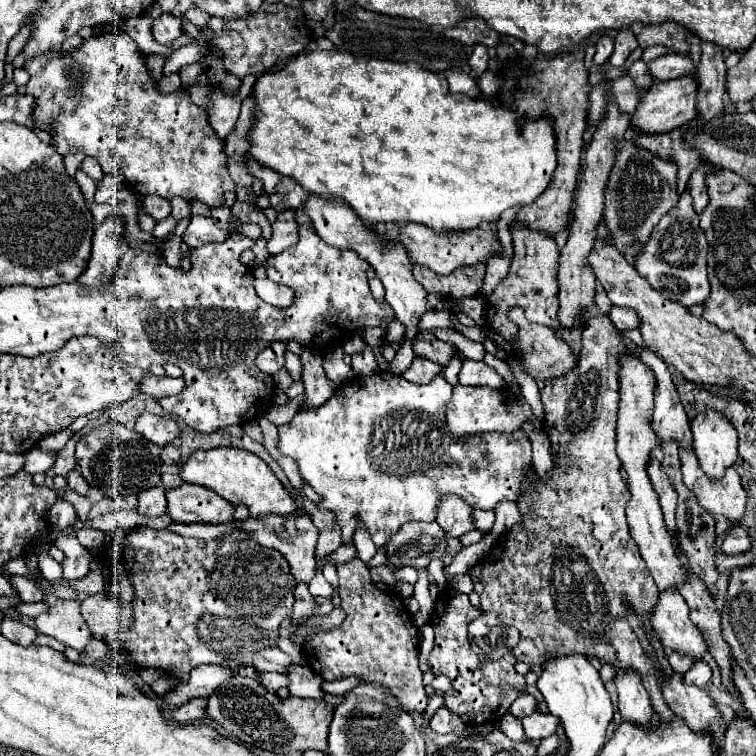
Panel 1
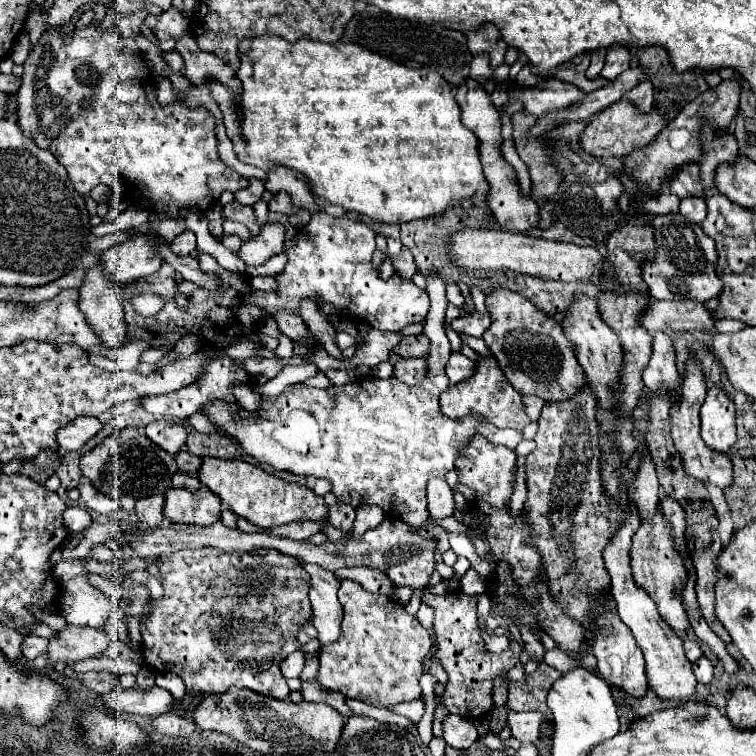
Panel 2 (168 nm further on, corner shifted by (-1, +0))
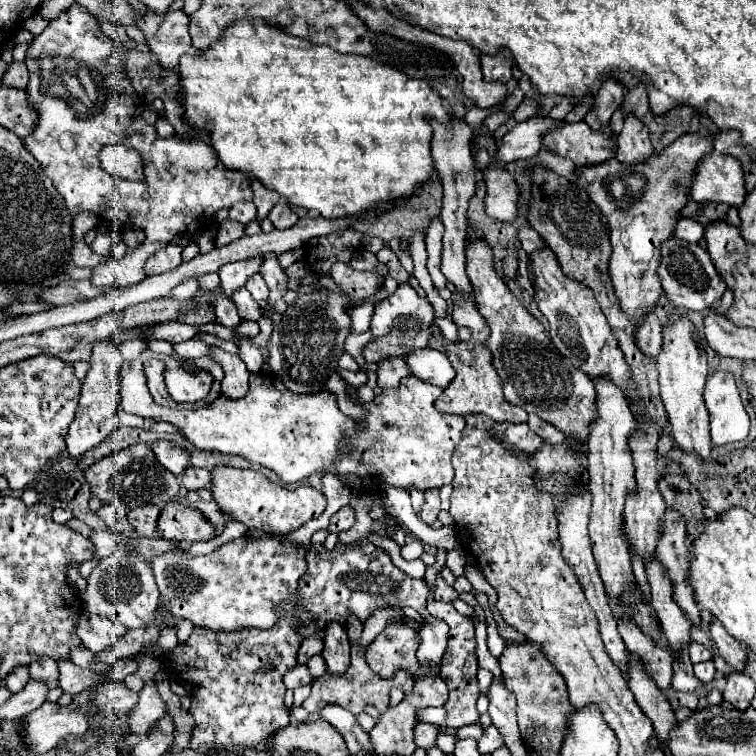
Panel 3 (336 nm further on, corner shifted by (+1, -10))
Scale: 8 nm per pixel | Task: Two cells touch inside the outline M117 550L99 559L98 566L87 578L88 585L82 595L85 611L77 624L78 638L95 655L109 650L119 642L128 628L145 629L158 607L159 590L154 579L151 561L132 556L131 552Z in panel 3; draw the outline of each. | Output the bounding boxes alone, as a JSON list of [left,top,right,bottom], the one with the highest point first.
[[82,550,159,629],[77,611,128,655]]

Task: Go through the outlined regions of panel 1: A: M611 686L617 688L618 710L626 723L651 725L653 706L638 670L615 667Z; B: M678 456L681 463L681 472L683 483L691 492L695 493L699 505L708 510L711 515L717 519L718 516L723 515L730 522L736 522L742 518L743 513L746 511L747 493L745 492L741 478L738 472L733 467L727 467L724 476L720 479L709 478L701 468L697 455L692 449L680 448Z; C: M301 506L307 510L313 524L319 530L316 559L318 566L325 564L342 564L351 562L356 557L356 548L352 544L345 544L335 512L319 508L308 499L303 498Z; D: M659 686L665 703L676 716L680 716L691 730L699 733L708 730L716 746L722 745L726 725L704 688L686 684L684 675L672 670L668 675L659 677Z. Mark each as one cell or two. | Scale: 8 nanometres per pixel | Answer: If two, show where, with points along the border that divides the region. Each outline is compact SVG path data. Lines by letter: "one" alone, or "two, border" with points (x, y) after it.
A: one
B: one
C: two, border (344, 543), (330, 554), (318, 559)
D: one

